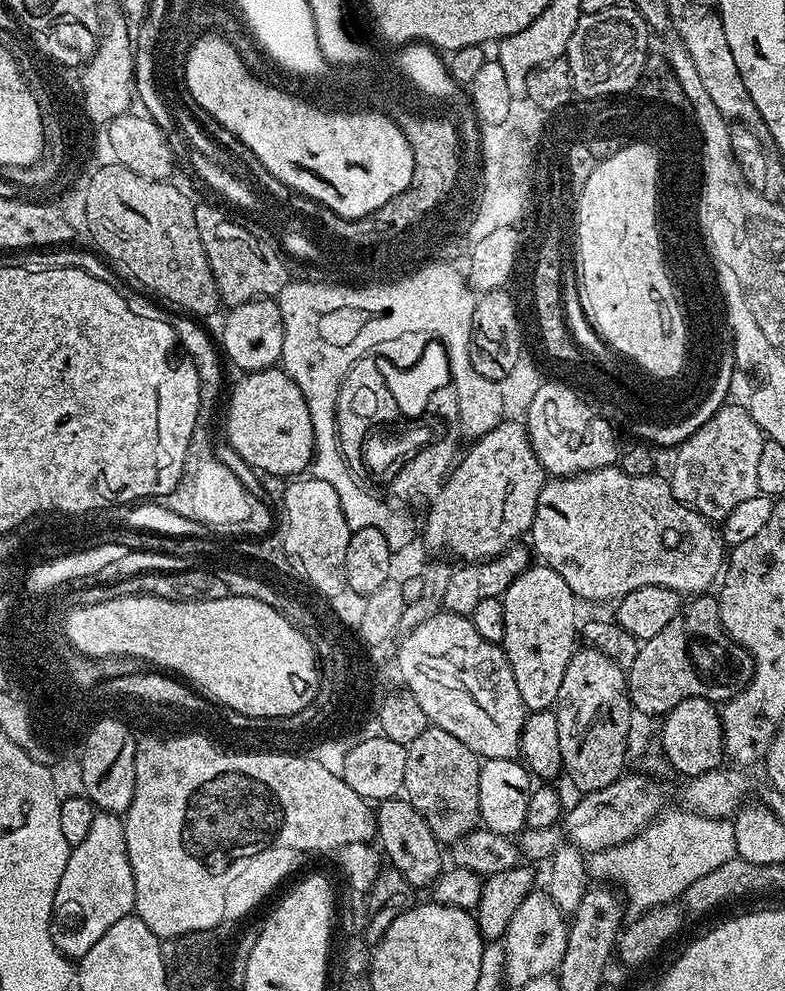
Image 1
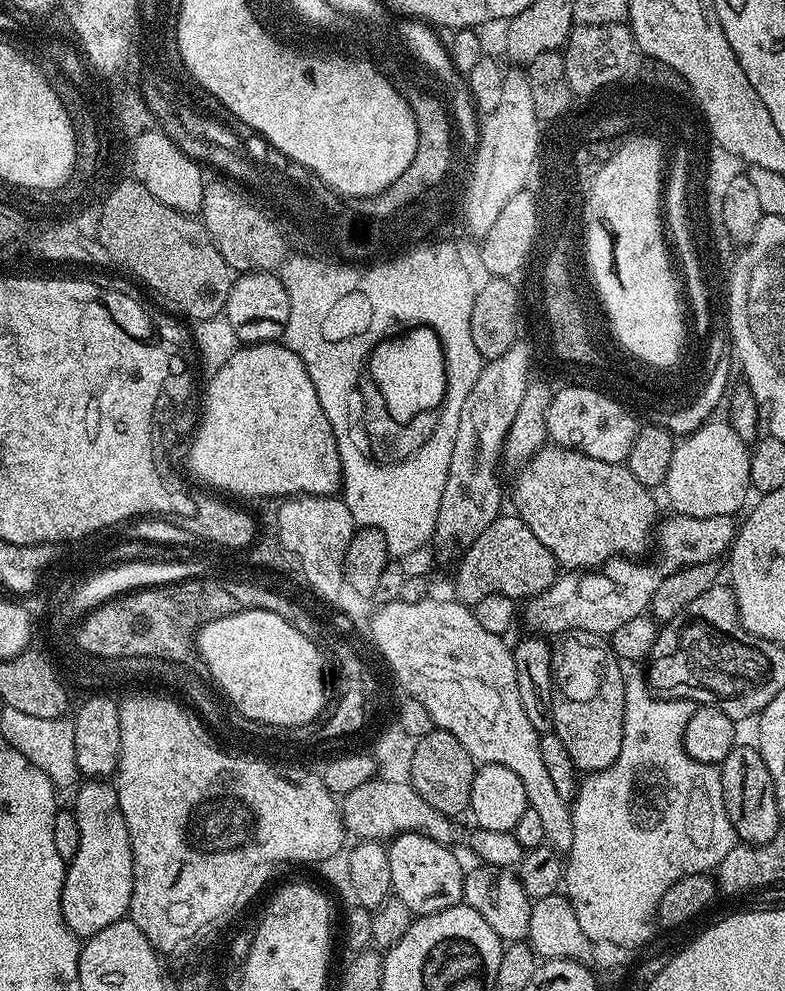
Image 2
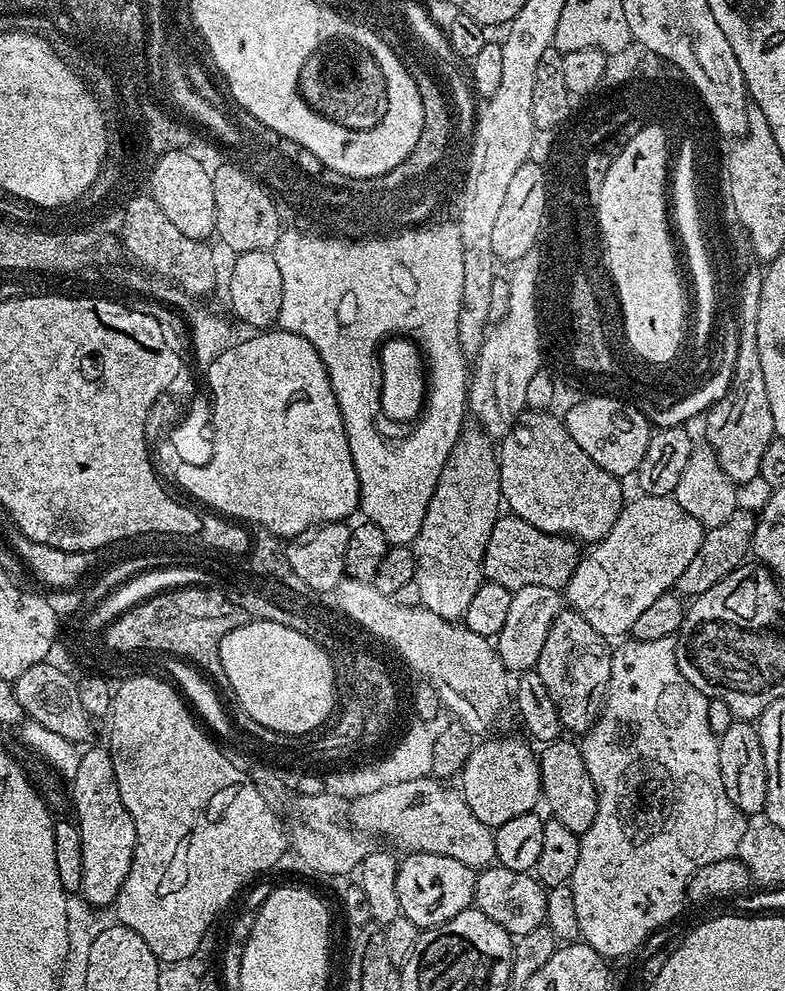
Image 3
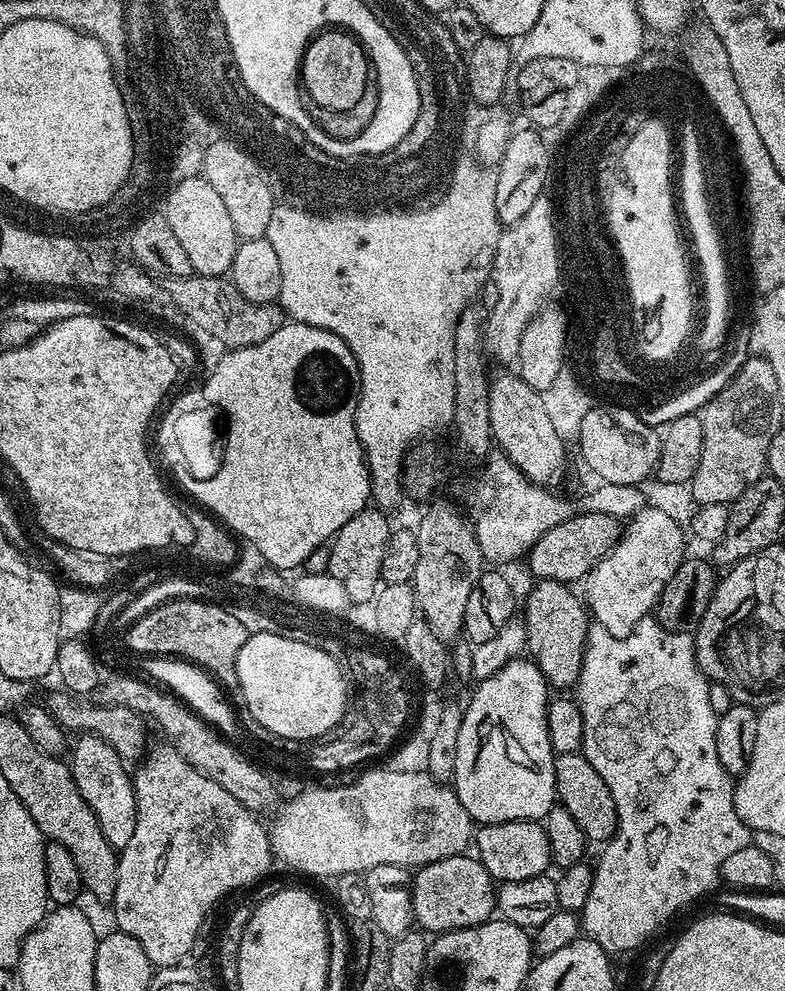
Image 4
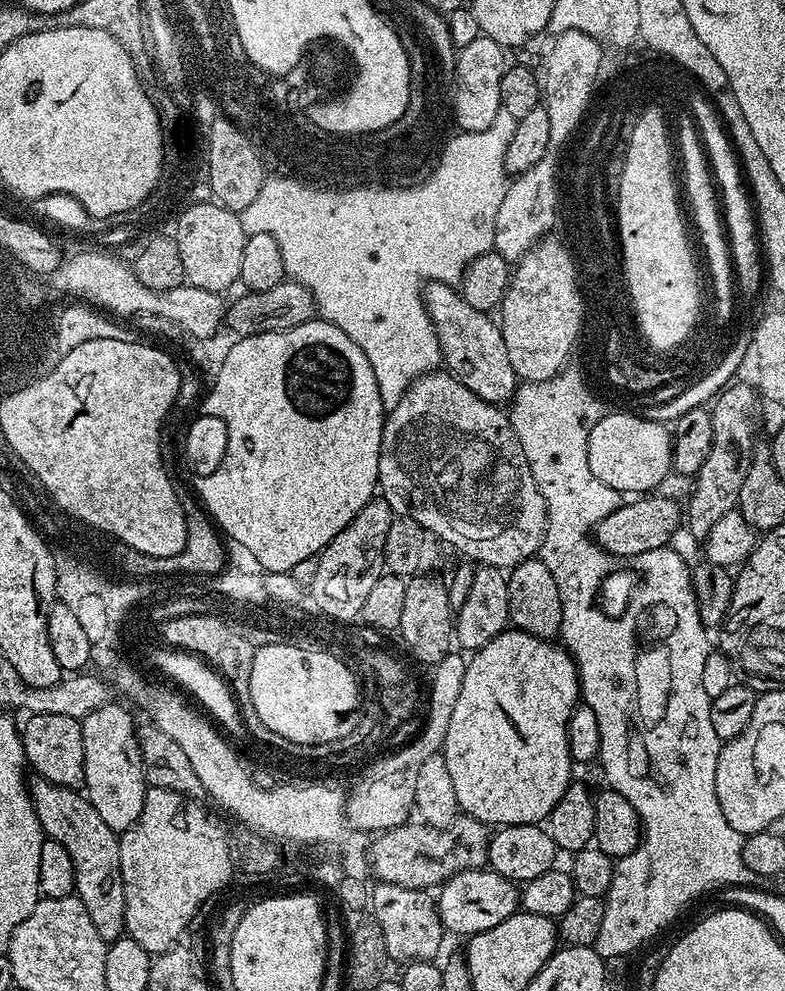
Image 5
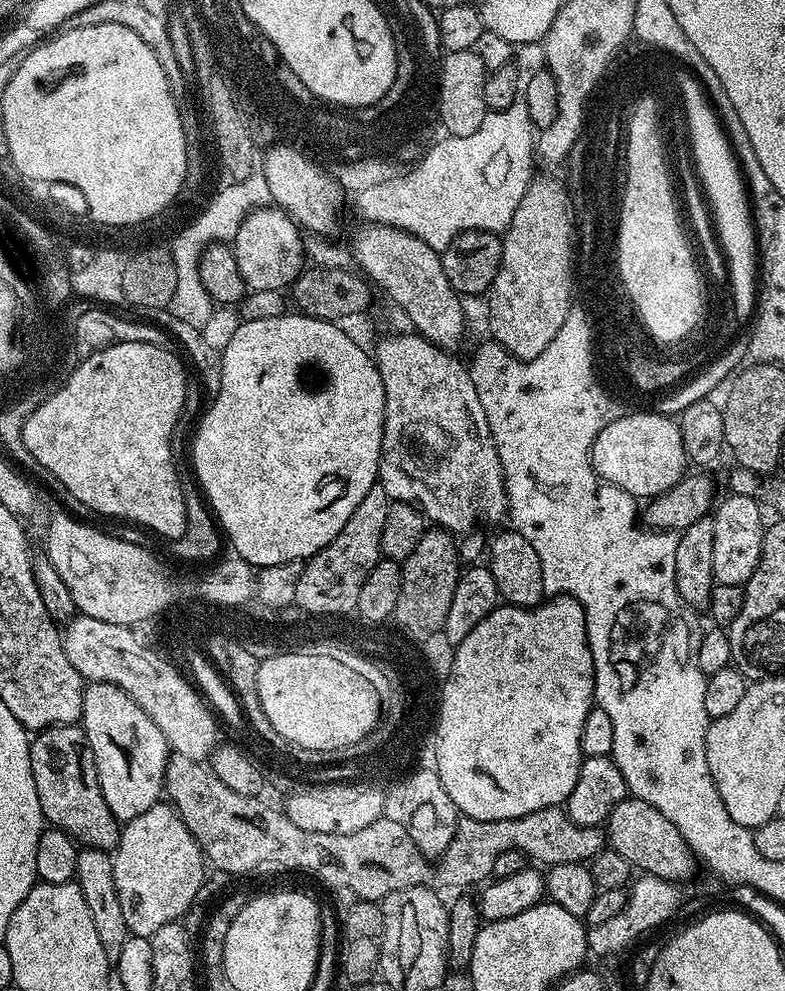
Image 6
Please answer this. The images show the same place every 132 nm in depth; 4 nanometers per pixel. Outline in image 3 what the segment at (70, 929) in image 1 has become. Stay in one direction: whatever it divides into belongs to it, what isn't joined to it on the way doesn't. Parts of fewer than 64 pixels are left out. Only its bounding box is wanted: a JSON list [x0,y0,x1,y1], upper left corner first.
[70,746,136,906]

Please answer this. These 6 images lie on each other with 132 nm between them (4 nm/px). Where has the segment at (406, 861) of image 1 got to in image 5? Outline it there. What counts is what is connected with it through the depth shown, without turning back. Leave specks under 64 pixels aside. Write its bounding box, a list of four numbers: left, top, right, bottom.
[435,866,520,938]

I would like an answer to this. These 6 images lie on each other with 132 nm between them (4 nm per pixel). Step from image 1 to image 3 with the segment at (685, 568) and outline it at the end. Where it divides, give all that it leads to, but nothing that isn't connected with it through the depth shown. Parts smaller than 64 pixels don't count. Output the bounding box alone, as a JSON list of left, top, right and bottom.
[498,410,626,542]

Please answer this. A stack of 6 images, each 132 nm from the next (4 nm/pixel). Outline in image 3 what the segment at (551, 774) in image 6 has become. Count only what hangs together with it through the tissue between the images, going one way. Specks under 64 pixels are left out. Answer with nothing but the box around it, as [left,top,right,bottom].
[458,736,542,830]

